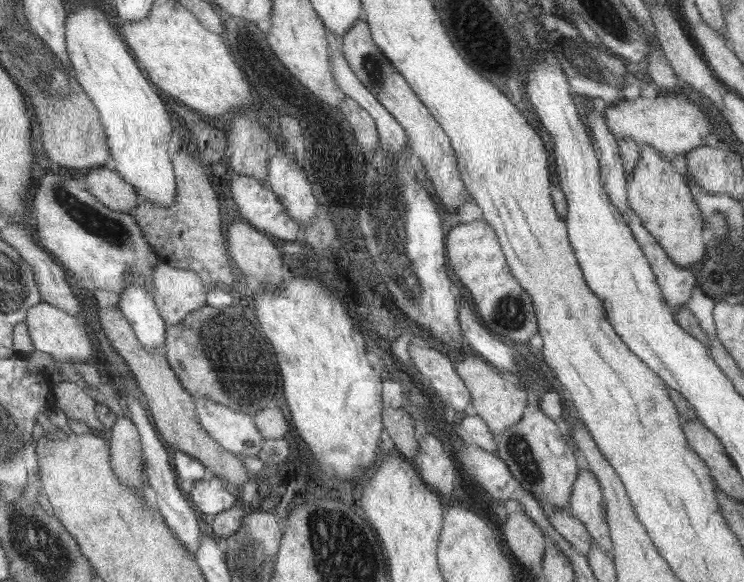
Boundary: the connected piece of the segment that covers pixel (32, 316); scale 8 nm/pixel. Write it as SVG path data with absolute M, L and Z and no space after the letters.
M41 302L41 304L33 306L29 312L29 320L25 324L29 328L29 336L35 344L35 348L41 352L47 352L49 356L53 356L59 362L71 364L71 360L73 360L73 362L85 364L95 356L93 354L93 336L89 334L87 326L77 316L69 314L67 310L63 310L55 304Z

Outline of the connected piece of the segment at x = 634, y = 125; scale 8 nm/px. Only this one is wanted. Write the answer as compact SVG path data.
M685 94L677 96L663 96L663 98L635 98L635 100L623 100L615 106L607 106L603 112L603 118L607 122L607 130L613 134L613 138L631 138L639 144L651 146L661 154L661 158L673 160L677 154L693 152L693 148L705 146L705 138L711 132L711 122L707 122L707 116L699 110L699 106L693 106Z

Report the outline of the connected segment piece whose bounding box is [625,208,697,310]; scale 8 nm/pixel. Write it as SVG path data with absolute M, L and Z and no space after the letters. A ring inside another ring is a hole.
M631 208L627 210L625 220L627 220L627 226L631 228L635 240L639 242L643 254L647 256L669 308L677 310L681 306L687 306L689 298L693 296L693 290L697 286L693 274L683 270L681 266L677 266L667 256L667 252L661 248L661 244L655 240L655 236L649 234L649 230L641 224L641 218Z

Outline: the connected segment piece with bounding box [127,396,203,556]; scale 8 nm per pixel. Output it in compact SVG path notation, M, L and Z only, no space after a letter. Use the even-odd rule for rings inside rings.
M127 396L129 400L129 416L131 420L137 424L139 432L141 432L141 442L143 442L143 450L145 450L145 472L147 472L147 482L151 484L153 492L157 494L157 506L159 506L159 514L165 518L165 524L169 526L169 530L175 532L175 536L183 542L183 546L193 554L197 556L199 548L201 548L201 542L203 542L203 536L201 536L201 530L199 530L199 518L197 518L197 512L193 510L191 506L191 500L187 500L187 494L179 488L177 484L177 470L173 470L171 466L171 454L169 450L165 448L163 444L163 436L161 432L157 430L153 418L149 418L147 410L141 406L141 402L133 396Z

